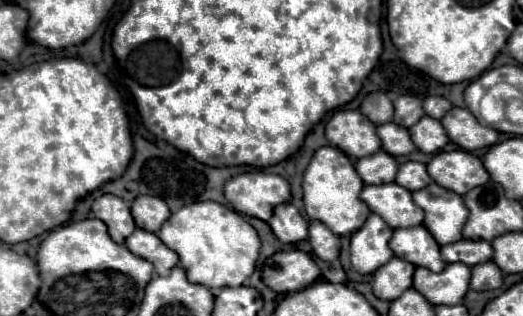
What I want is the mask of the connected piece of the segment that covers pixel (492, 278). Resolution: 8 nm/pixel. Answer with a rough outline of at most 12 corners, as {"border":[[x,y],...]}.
{"border":[[493,262],[471,268],[471,290],[493,290],[503,274]]}

